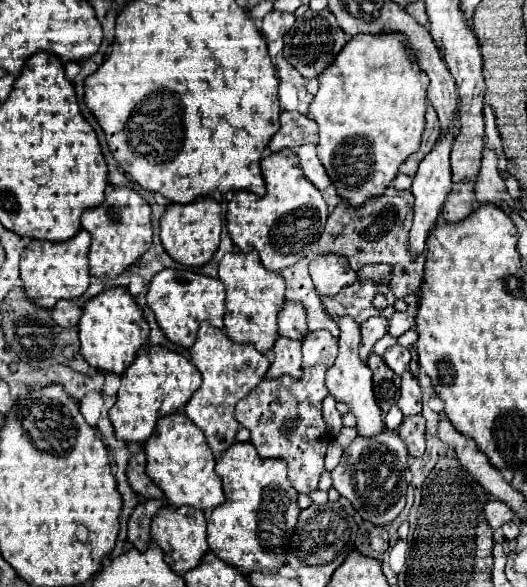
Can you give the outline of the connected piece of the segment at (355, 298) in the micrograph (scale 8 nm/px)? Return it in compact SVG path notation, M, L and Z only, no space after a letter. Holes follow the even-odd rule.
M356 281L356 285L348 285L348 289L342 289L336 297L322 297L322 305L328 315L350 315L356 323L364 323L366 319L374 315L382 315L390 319L394 315L394 295L388 285L376 285L374 281ZM376 293L384 293L388 299L386 309L376 309L372 305L372 299Z

